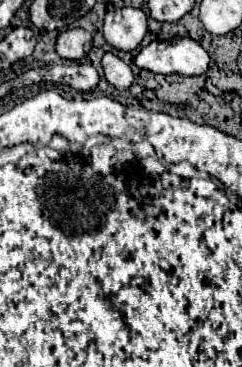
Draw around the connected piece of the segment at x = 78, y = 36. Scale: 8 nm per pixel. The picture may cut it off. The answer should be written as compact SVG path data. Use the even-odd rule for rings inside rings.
M83 28L65 30L57 38L57 54L65 60L81 60L91 52L91 34Z

